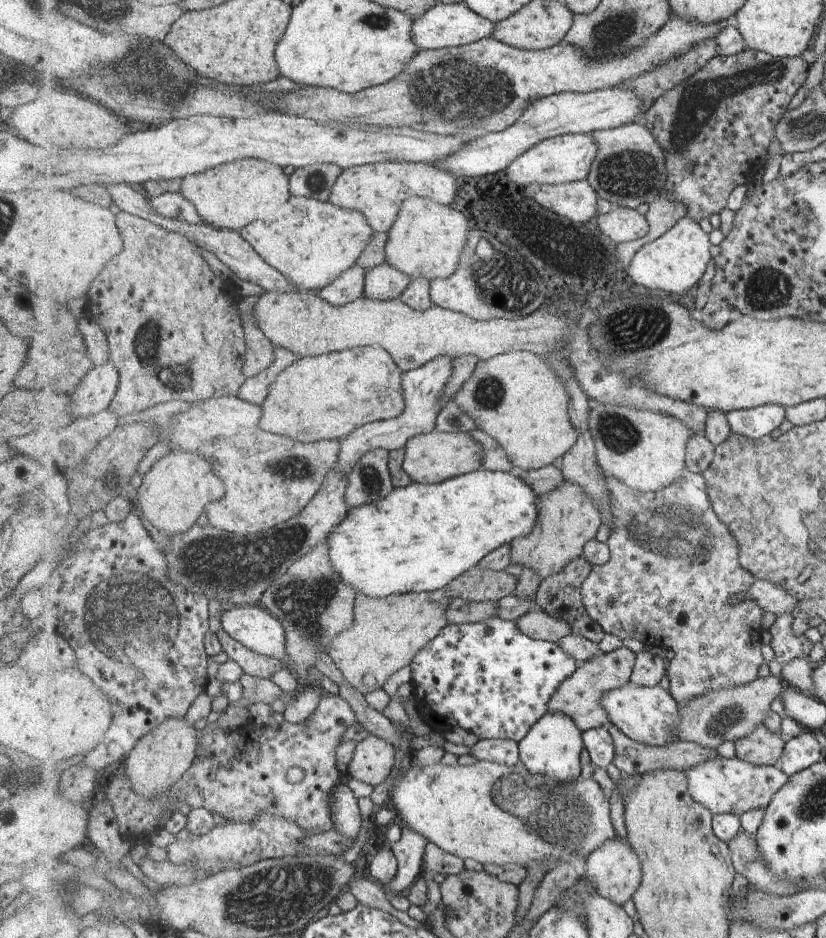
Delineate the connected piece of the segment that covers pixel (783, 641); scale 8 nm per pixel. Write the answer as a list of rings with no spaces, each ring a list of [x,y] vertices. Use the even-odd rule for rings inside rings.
[[[791,613],[777,616],[766,635],[769,645],[781,660],[799,656],[799,644],[795,644],[794,617]]]

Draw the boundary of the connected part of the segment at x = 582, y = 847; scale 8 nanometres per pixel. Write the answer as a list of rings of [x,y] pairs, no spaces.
[[[477,760],[472,765],[455,765],[447,766],[439,762],[434,765],[419,766],[416,761],[412,761],[407,772],[399,778],[399,782],[395,784],[395,788],[389,791],[389,805],[395,814],[399,815],[404,824],[414,828],[421,835],[427,837],[430,842],[433,841],[443,850],[458,856],[465,860],[471,858],[482,865],[493,863],[494,865],[516,864],[525,868],[531,868],[533,864],[541,865],[541,862],[549,862],[545,868],[552,869],[556,866],[554,861],[559,859],[559,862],[570,860],[572,853],[577,854],[584,860],[591,856],[595,849],[601,848],[607,844],[609,839],[615,839],[615,820],[611,820],[611,796],[607,796],[607,792],[603,792],[603,784],[599,784],[596,779],[575,779],[574,781],[560,782],[559,779],[550,779],[545,775],[535,774],[531,772],[521,760],[516,765],[502,765],[495,761],[479,761]]]

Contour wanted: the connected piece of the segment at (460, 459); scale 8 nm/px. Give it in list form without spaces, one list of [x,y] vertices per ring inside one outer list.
[[[435,429],[409,439],[405,449],[404,469],[414,482],[425,484],[437,484],[459,475],[480,471],[486,459],[486,448],[470,432],[441,432]]]

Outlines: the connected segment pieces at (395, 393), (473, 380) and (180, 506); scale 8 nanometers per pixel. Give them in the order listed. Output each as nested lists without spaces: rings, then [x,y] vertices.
[[[357,347],[296,360],[278,374],[271,386],[271,392],[263,404],[267,408],[267,414],[262,416],[263,428],[279,434],[285,432],[285,436],[293,436],[301,442],[315,442],[325,438],[344,439],[367,423],[403,414],[406,407],[403,373],[405,371],[383,347]]]
[[[512,351],[497,355],[494,359],[479,360],[470,378],[461,386],[455,400],[462,411],[474,418],[481,430],[503,445],[516,472],[560,464],[566,452],[578,442],[578,429],[570,419],[571,395],[565,381],[547,358],[541,355],[529,351]]]
[[[169,448],[167,454],[152,463],[133,493],[143,518],[161,533],[173,536],[187,532],[209,502],[225,496],[225,488],[221,478],[213,472],[213,464],[199,451]]]

